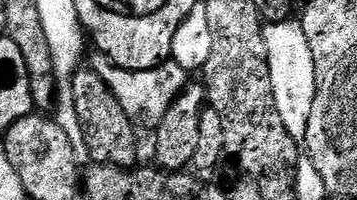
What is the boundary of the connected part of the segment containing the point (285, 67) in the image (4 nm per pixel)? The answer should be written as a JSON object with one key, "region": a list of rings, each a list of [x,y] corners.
{"region":[[[288,20],[264,25],[263,39],[267,49],[267,67],[273,84],[273,96],[277,112],[281,112],[281,124],[285,124],[285,128],[292,132],[306,131],[309,112],[313,112],[315,99],[315,65],[302,21]]]}

